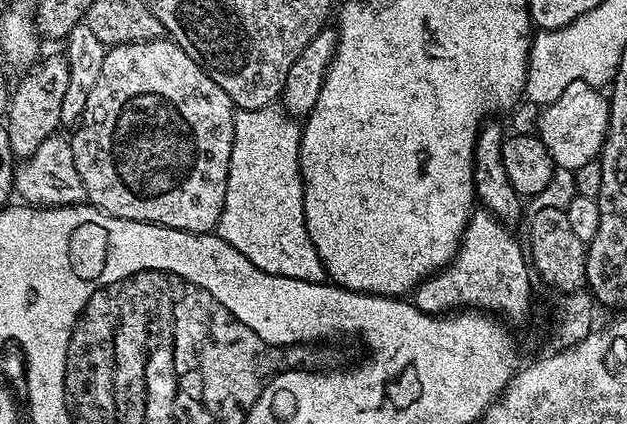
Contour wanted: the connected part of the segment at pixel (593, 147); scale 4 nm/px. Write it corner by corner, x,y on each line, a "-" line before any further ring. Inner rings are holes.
584,81
569,83
553,103
542,106
537,135
545,143
553,163
560,170
573,171
596,160
605,143
607,117
611,114
608,98
598,88

